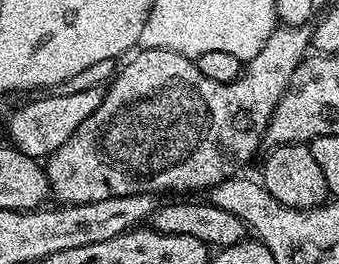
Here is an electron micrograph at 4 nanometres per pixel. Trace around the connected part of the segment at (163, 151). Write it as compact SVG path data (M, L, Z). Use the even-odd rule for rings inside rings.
M278 25L271 32L270 39L260 49L259 54L247 62L239 77L230 82L210 80L208 76L203 76L203 72L199 72L194 59L185 58L174 51L138 49L132 55L134 58L125 67L122 65L116 77L108 83L107 89L101 97L99 108L95 108L95 112L91 112L91 116L87 116L87 120L83 120L83 124L79 124L79 128L75 128L75 136L71 136L71 140L67 140L67 144L63 144L63 148L59 148L55 153L49 155L44 163L50 195L54 199L57 197L56 201L58 203L67 206L78 206L79 204L91 204L99 200L111 200L115 196L131 196L132 194L157 196L160 195L160 190L201 190L203 192L211 186L218 186L224 178L234 177L240 171L237 169L240 166L247 165L252 160L253 153L259 148L262 149L267 124L271 120L275 108L281 104L281 97L295 72L295 68L307 57L307 51L310 49L310 33L311 30L308 25Z

